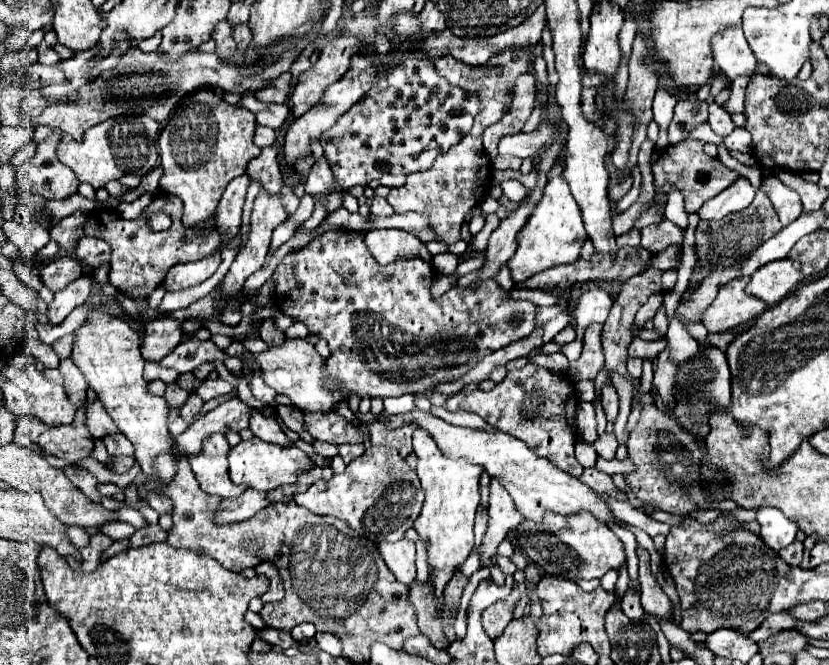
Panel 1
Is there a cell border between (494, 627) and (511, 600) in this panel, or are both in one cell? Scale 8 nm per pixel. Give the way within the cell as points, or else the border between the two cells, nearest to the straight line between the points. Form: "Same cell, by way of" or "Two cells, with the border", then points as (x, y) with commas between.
Same cell, by way of (504, 614)

